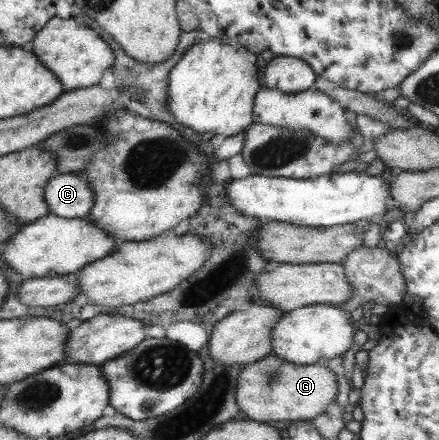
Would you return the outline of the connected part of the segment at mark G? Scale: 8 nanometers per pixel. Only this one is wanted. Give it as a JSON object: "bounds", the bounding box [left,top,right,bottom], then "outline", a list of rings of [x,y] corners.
{"bounds":[235,354,337,422],"outline":[[[270,354],[252,364],[244,364],[237,377],[235,396],[239,411],[257,422],[310,421],[325,412],[336,399],[337,384],[325,364],[295,365]]]}

